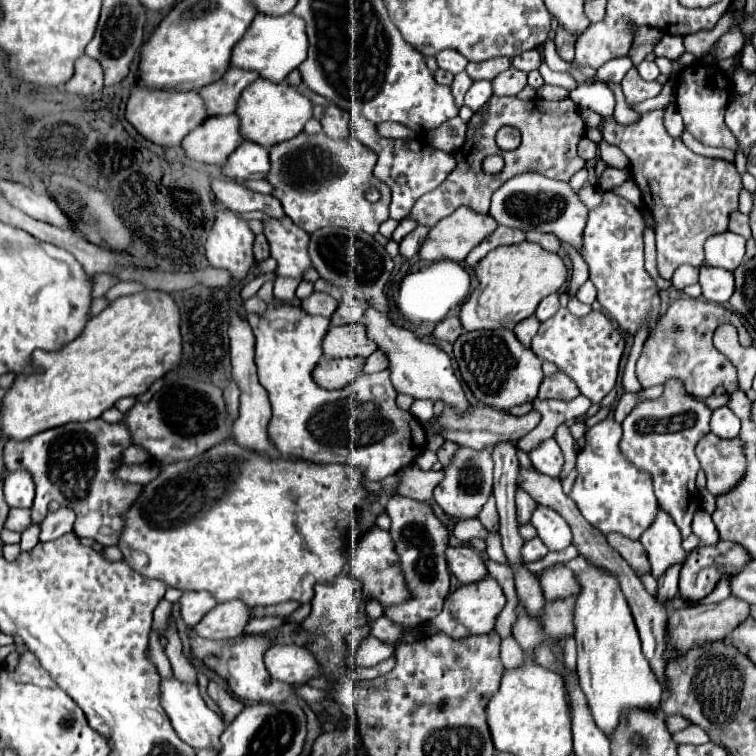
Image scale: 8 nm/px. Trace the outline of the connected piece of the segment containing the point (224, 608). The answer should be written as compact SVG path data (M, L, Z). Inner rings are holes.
M238 601L218 603L204 619L194 627L200 637L208 639L232 639L244 633L244 627L252 619L252 609Z

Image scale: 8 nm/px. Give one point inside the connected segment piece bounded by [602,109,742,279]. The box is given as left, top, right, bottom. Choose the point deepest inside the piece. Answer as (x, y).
(691, 197)

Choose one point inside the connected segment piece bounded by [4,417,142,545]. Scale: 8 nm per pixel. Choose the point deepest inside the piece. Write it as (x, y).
(73, 464)

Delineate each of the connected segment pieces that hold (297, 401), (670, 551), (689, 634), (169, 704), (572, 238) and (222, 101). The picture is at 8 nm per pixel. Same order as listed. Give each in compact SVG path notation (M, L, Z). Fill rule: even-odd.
M276 303L268 305L262 315L248 315L246 319L256 335L258 377L262 387L268 391L272 405L268 435L282 457L302 457L318 463L350 463L362 467L366 471L366 479L382 481L384 477L394 475L412 461L416 461L416 457L426 449L426 433L422 423L396 405L398 393L390 383L388 369L372 375L360 375L354 385L338 391L326 391L314 383L312 369L322 357L322 339L330 327L330 321L326 317L310 315L302 311L300 305Z
M658 507L654 523L646 529L646 533L642 533L640 541L648 553L654 579L658 579L662 571L666 571L670 565L684 563L686 559L686 551L680 545L682 543L680 531L670 519L670 515L662 511L662 507Z
M730 595L728 599L724 599L720 603L672 611L670 619L668 619L668 651L666 651L666 657L670 659L674 651L686 653L694 645L700 645L704 641L718 641L718 639L726 637L748 615L750 615L750 603L742 603L742 599L736 599L736 595Z
M162 679L162 707L166 709L174 731L178 737L188 743L190 747L198 749L214 749L216 753L222 749L220 745L220 735L226 729L226 723L222 721L220 715L216 715L202 699L200 691L196 685L186 685L180 683L178 679Z
M524 173L516 175L506 181L494 195L490 215L496 219L498 225L514 227L520 231L540 231L540 233L554 233L558 239L568 241L578 251L582 247L582 231L586 227L588 207L578 199L576 191L556 179L548 179L538 173Z
M228 69L226 75L200 89L200 95L206 103L208 115L230 115L236 109L238 95L258 79L256 71L244 71L244 69Z

